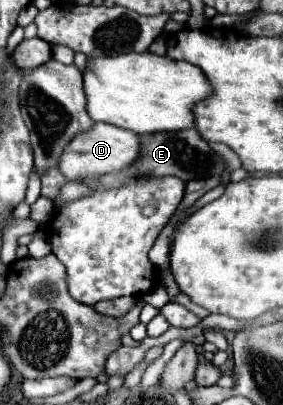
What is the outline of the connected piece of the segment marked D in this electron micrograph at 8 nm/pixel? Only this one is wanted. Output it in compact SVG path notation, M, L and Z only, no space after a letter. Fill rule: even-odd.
M94 123L90 129L80 131L66 145L66 149L60 155L58 167L72 181L80 181L82 177L90 177L90 175L100 177L100 175L106 175L116 169L124 169L130 163L134 163L134 159L138 157L138 149L140 149L140 139L132 131L118 129L108 123Z

